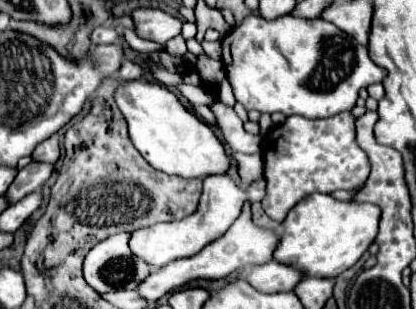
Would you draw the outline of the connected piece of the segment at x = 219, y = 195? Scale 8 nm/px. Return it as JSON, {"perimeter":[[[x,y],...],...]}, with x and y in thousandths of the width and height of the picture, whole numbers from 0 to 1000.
{"perimeter":[[[519,563],[519,570],[495,570],[490,576],[490,621],[486,621],[486,647],[476,680],[452,699],[447,712],[428,712],[428,718],[404,718],[404,725],[370,725],[356,738],[332,738],[313,757],[308,796],[317,809],[322,828],[341,835],[351,854],[370,861],[370,867],[389,867],[404,848],[423,841],[423,835],[447,835],[447,828],[466,828],[471,816],[481,816],[481,803],[490,803],[495,790],[505,790],[510,777],[519,777],[524,764],[534,764],[543,751],[543,738],[553,738],[553,725],[572,706],[582,660],[591,647],[601,654],[630,654],[639,641],[639,589],[637,579],[618,583],[615,595],[606,595],[596,615],[572,608],[548,563]]]}

